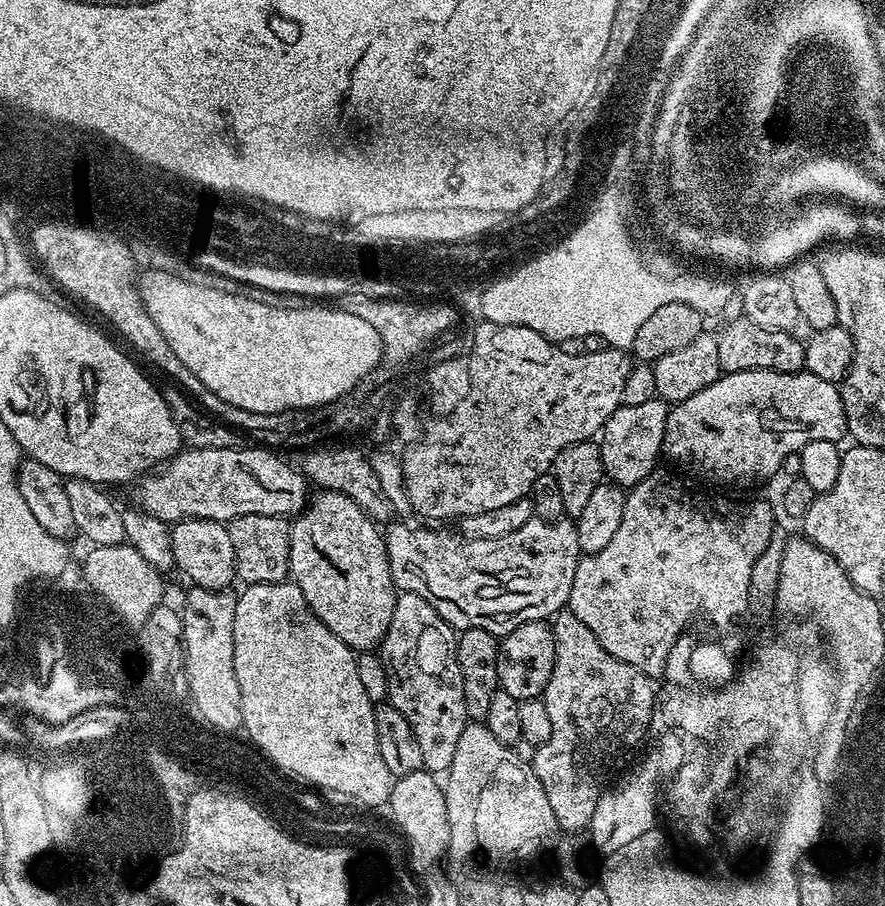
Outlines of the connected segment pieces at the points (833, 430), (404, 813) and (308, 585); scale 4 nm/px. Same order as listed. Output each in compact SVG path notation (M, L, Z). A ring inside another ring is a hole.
M742 370L721 374L706 390L698 390L681 404L671 405L664 423L664 452L680 464L692 464L700 476L720 484L740 484L743 480L764 480L777 475L786 454L794 454L815 440L845 439L848 430L846 410L839 387L812 372L771 372Z
M421 770L395 777L387 807L392 808L391 819L402 823L406 829L409 855L412 854L418 860L443 859L449 844L450 822L446 818L444 789L441 781L433 773Z
M331 490L309 499L303 512L290 524L291 579L302 590L308 607L346 647L353 650L372 650L383 641L394 614L398 589L392 580L388 565L388 547L383 535L376 533L375 523L358 502L346 494Z

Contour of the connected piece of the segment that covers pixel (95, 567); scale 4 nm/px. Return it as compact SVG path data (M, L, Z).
M127 542L118 545L102 545L100 551L93 552L88 557L88 580L92 588L100 592L105 601L111 601L112 608L117 608L121 621L133 626L139 626L150 618L156 607L162 604L164 582L160 578L161 569L146 562L142 554Z

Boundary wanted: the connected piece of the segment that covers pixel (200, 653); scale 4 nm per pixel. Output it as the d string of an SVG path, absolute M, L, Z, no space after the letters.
M189 587L184 600L182 671L189 678L190 701L198 706L201 718L220 734L240 732L242 718L242 690L238 690L238 674L234 674L234 610L236 596L228 590L215 592L209 588Z

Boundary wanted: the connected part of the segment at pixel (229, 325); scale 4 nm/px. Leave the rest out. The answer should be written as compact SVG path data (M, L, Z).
M149 271L144 285L139 286L138 295L144 308L154 326L162 330L162 338L166 338L170 350L178 356L178 362L182 362L206 390L218 394L218 398L230 402L230 406L267 416L316 408L319 404L329 406L351 393L355 384L366 379L376 364L378 368L381 363L378 330L374 330L366 318L358 318L358 314L350 314L339 306L323 308L320 302L309 303L312 304L309 308L279 308L252 296L240 296L239 291L218 290L211 283L195 284L166 271Z

